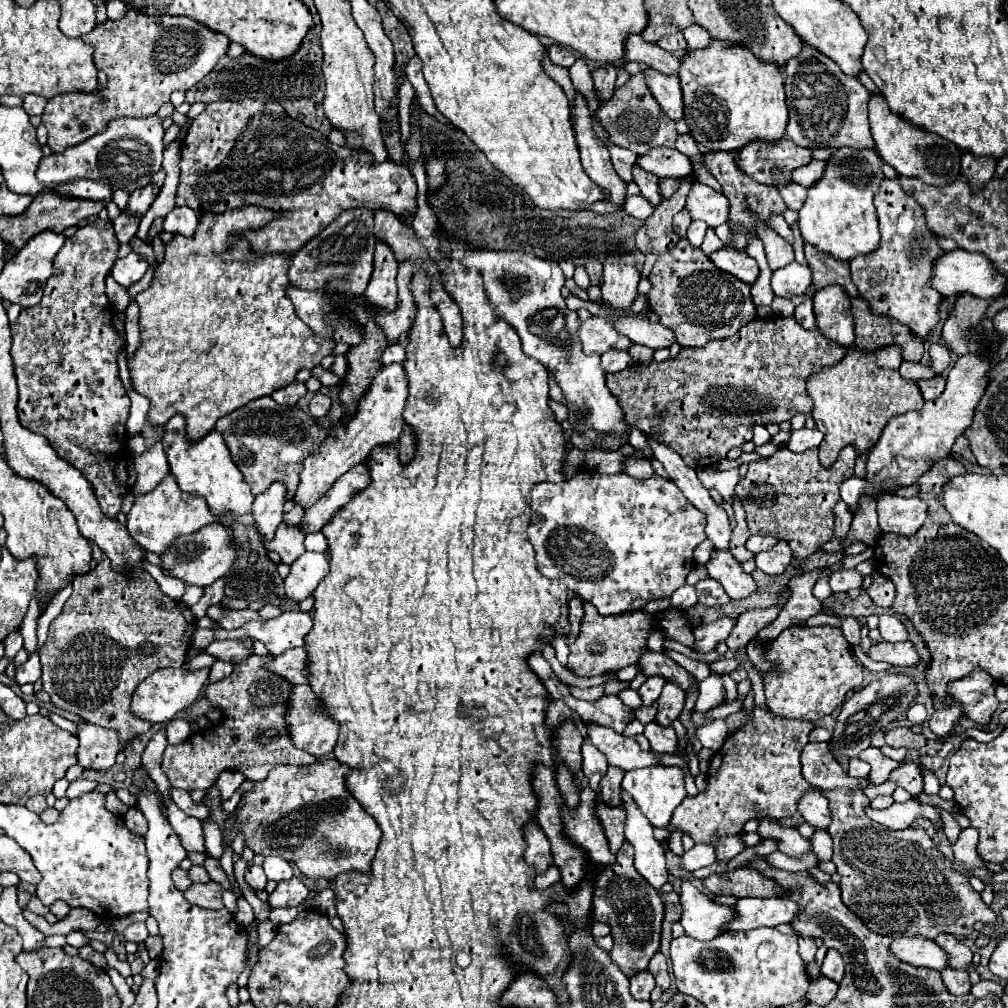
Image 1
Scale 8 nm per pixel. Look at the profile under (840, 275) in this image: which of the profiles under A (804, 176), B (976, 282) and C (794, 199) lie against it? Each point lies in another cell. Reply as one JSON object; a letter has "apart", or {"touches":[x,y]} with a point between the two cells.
{"A":"apart","B":"apart","C":"apart"}

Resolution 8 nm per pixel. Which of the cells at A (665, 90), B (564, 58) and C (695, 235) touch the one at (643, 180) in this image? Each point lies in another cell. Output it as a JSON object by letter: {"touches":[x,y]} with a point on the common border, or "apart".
{"A":"apart","B":"apart","C":"apart"}

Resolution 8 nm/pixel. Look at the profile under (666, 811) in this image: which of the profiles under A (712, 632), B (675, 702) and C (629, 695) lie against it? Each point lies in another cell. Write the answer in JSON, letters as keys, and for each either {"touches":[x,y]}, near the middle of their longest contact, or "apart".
{"A":"apart","B":"apart","C":"apart"}

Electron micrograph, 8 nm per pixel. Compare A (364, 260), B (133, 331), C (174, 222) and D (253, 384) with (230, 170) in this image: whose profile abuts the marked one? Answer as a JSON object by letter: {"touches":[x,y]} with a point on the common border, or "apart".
{"A":{"touches":[332,221]},"B":"apart","C":{"touches":[189,207]},"D":{"touches":[256,229]}}

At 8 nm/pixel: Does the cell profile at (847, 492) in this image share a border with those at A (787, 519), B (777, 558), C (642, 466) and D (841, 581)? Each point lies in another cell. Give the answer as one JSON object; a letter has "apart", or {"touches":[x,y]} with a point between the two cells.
{"A":{"touches":[841,484]},"B":"apart","C":"apart","D":"apart"}

